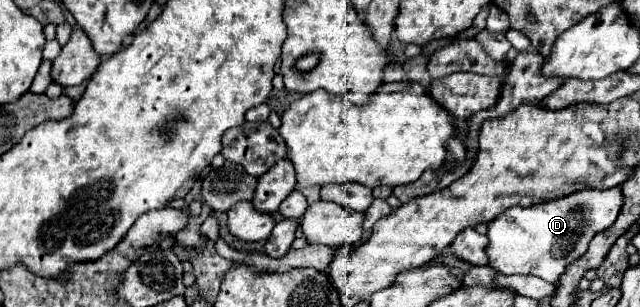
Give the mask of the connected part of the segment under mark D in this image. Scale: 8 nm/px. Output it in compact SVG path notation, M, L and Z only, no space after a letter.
M613 187L613 189L603 189L603 191L585 189L585 191L575 193L575 197L567 195L567 197L545 201L545 203L531 205L531 207L511 207L489 223L489 231L487 231L489 265L503 275L535 275L549 283L555 283L559 281L565 267L587 251L591 235L605 231L615 221L621 205L623 205L623 193L619 187Z

